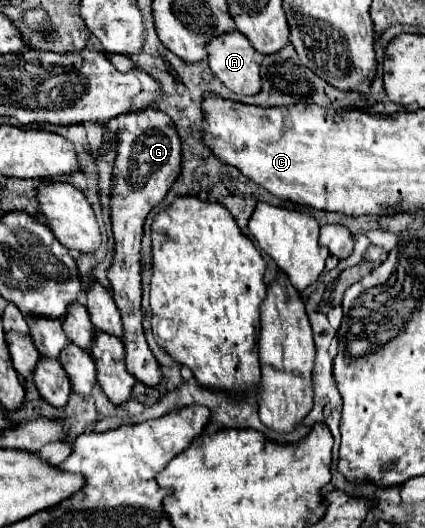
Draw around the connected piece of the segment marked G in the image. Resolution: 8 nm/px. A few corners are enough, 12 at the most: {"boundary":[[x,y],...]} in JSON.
{"boundary":[[146,107],[114,119],[112,295],[126,369],[156,387],[140,311],[146,215],[182,171],[174,121]]}

